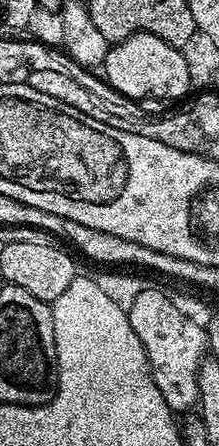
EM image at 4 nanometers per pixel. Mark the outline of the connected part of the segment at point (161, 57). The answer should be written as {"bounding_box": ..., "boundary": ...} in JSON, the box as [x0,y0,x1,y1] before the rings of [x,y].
{"bounding_box":[102,34,192,100],"boundary":[[[132,34],[126,40],[115,43],[109,49],[102,65],[102,72],[104,72],[102,74],[108,85],[130,99],[176,98],[175,100],[180,100],[189,93],[187,90],[192,86],[192,70],[188,67],[187,60],[184,59],[184,53],[183,49],[166,44],[162,40],[158,40],[158,36],[153,34]]]}

